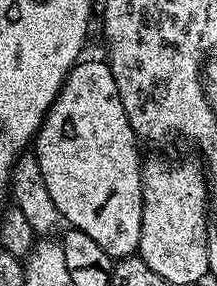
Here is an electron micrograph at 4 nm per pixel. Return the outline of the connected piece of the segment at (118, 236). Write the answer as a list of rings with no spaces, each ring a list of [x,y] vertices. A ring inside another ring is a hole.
[[[80,60],[69,71],[57,99],[45,115],[35,134],[33,152],[45,178],[45,187],[53,203],[57,203],[60,218],[70,228],[85,231],[112,259],[132,256],[141,239],[141,211],[143,210],[143,161],[139,157],[140,142],[121,107],[117,83],[106,60]]]

